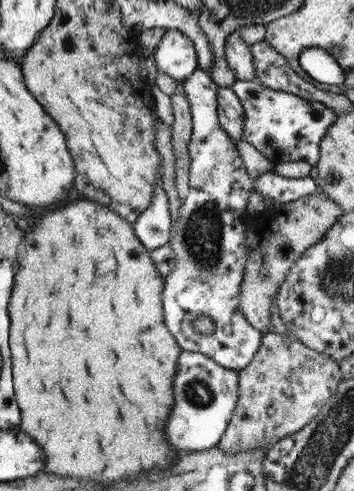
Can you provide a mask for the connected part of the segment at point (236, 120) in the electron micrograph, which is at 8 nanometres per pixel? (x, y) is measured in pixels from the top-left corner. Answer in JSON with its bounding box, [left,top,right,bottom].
[216,86,244,140]

